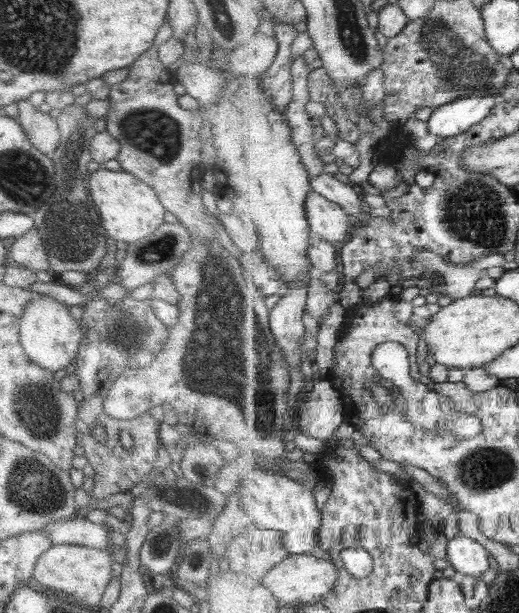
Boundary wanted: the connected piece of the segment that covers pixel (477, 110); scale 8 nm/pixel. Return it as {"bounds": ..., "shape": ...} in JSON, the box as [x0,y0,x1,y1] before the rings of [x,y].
{"bounds":[426,91,499,138],"shape":[[[485,91],[438,107],[426,122],[427,131],[442,138],[462,135],[472,126],[489,118],[499,100],[496,92]]]}

